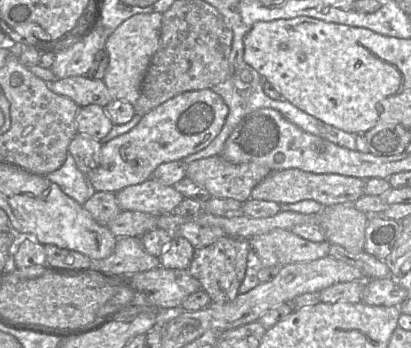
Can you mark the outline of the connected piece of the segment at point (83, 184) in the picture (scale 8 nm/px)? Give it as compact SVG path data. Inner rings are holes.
M67 153L66 160L57 170L45 177L59 186L63 193L81 206L93 195L93 190L86 176L79 171L73 156Z

